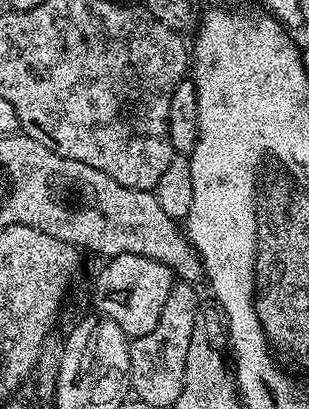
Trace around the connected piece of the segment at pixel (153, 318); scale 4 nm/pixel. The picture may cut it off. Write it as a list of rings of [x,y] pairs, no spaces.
[[[115,255],[110,263],[94,279],[93,310],[104,318],[111,318],[120,325],[120,329],[128,337],[137,337],[144,333],[152,333],[156,321],[160,321],[160,313],[164,310],[164,301],[176,282],[174,272],[169,271],[160,261],[152,261],[139,255]]]

